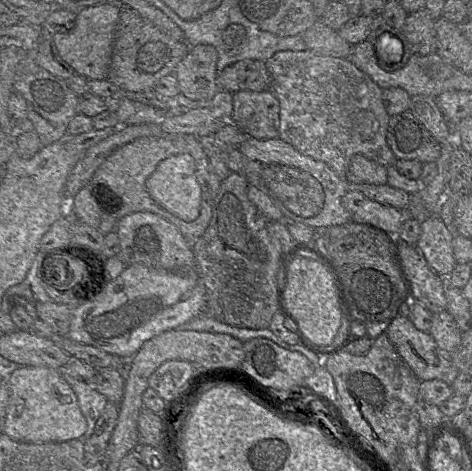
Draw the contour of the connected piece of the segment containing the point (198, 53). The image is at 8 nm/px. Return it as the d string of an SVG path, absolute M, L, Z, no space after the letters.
M212 45L190 47L174 72L181 94L190 100L209 104L219 90L217 60L218 54Z

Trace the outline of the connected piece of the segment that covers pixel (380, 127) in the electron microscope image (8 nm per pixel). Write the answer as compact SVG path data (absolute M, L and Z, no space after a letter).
M310 50L279 51L265 65L271 77L270 90L280 104L280 139L303 155L324 162L340 178L345 178L354 155L362 155L386 168L395 165L397 158L387 143L390 115L384 108L383 89L349 59L322 56Z

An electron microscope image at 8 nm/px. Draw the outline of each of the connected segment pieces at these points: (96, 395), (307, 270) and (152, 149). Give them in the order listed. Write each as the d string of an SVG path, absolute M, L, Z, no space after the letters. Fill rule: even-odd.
M63 374L63 378L75 392L80 410L86 420L87 429L80 438L77 438L84 443L92 435L95 424L108 401L92 385L79 381L68 374Z
M295 254L290 257L284 305L296 318L301 332L309 341L319 346L333 344L342 324L335 284L329 269L314 255Z
M178 134L171 137L145 137L136 139L117 149L95 171L88 184L98 196L105 194L108 198L109 211L118 220L136 212L152 212L173 224L188 243L195 243L206 231L211 217L214 200L218 194L221 180L213 171L207 152L198 137ZM190 154L195 162L196 178L201 188L200 214L192 222L185 222L160 207L149 195L146 181L158 164L174 155Z

